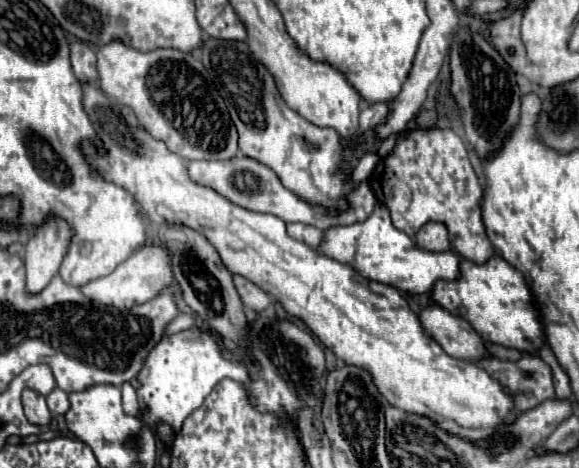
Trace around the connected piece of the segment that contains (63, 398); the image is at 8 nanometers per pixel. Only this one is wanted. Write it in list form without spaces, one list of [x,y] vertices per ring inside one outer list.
[[[55,387],[55,389],[47,395],[47,405],[49,405],[51,413],[55,413],[55,415],[59,415],[59,413],[67,413],[67,409],[69,409],[67,393]]]

